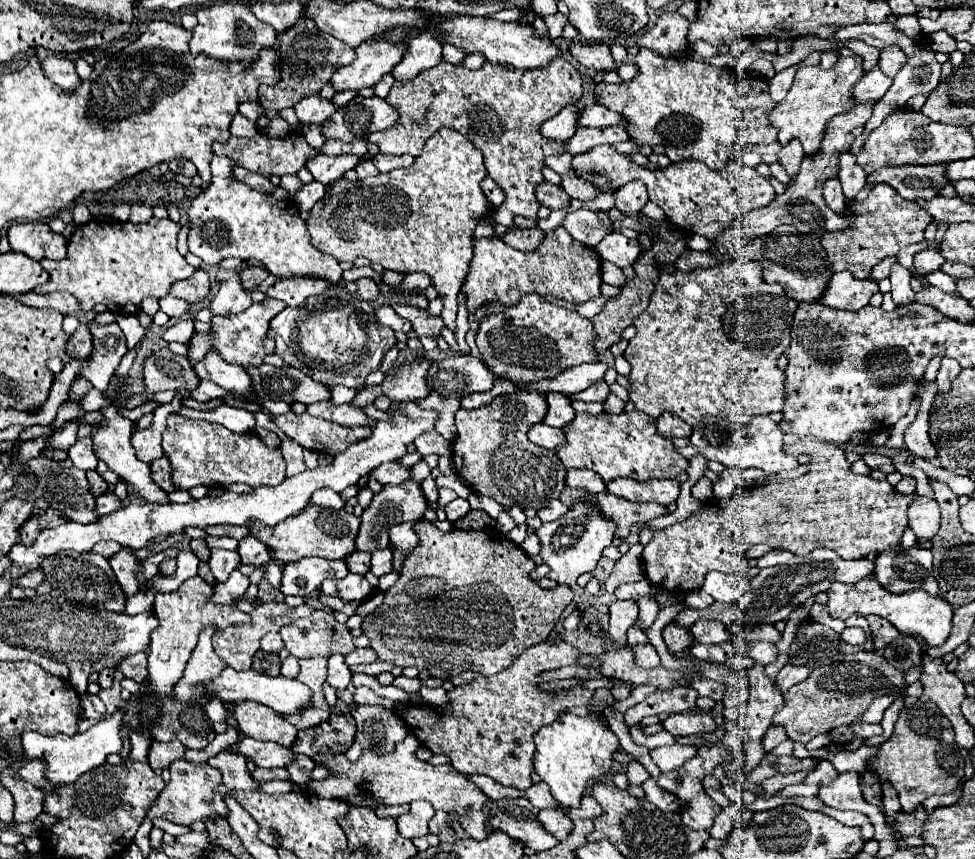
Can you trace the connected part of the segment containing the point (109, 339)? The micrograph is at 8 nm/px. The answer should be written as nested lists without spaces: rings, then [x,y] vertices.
[[[115,322],[107,326],[91,324],[91,334],[93,334],[93,352],[89,362],[83,366],[81,376],[87,378],[95,388],[105,390],[121,358],[127,352],[127,344],[121,328]]]

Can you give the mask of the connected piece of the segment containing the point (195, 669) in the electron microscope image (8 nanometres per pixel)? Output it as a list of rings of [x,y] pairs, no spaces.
[[[205,628],[199,634],[199,644],[195,646],[189,658],[181,680],[175,684],[175,698],[181,702],[197,702],[205,694],[207,684],[215,680],[215,676],[219,676],[219,672],[223,672],[223,668],[227,666],[213,652],[211,646],[213,632],[215,632],[213,628]]]

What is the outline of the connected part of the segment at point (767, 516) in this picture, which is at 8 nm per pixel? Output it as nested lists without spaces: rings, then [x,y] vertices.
[[[801,438],[785,450],[795,456],[811,456],[811,468],[805,476],[747,488],[727,500],[711,500],[687,520],[655,532],[643,550],[647,580],[669,592],[697,590],[711,570],[745,574],[749,568],[745,552],[755,544],[769,544],[799,556],[815,548],[829,548],[845,560],[899,546],[907,528],[907,508],[915,494],[903,496],[887,480],[853,474],[845,452],[831,442]]]

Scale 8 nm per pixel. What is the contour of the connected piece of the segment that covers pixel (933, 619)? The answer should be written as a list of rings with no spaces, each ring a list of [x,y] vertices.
[[[865,578],[857,584],[833,582],[827,596],[829,596],[827,608],[829,608],[829,614],[833,618],[845,620],[853,614],[861,614],[861,616],[877,614],[877,616],[889,620],[899,632],[909,634],[909,636],[917,636],[923,642],[927,642],[929,646],[941,646],[953,630],[953,608],[951,608],[951,604],[947,604],[943,598],[933,598],[923,590],[911,590],[905,594],[891,594],[885,588],[881,588],[875,578]]]

